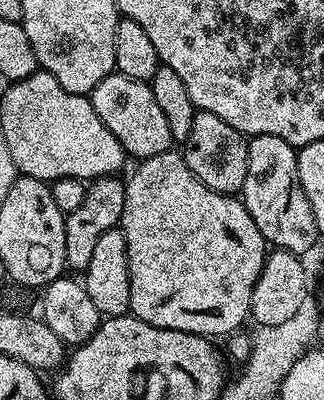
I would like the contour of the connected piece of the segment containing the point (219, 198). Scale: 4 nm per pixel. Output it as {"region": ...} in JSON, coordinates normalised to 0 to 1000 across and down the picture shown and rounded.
{"region":[[[519,378],[497,388],[448,393],[420,413],[429,415],[420,418],[417,435],[398,448],[389,445],[386,453],[392,475],[386,478],[386,518],[380,520],[380,550],[373,555],[373,570],[386,588],[392,645],[398,648],[401,780],[472,818],[509,818],[574,833],[605,833],[623,843],[679,848],[676,843],[694,840],[698,833],[719,830],[750,800],[756,805],[765,800],[775,780],[775,750],[781,748],[781,718],[806,688],[812,660],[824,655],[827,608],[806,588],[806,578],[793,578],[793,558],[781,558],[781,538],[769,538],[769,528],[753,518],[747,500],[710,483],[673,483],[645,468],[633,468],[633,458],[620,458],[620,448],[608,448],[608,438],[596,438],[596,428],[583,428],[562,380]]]}

